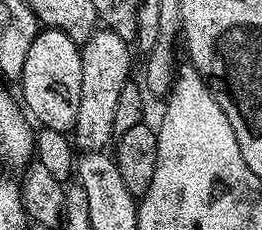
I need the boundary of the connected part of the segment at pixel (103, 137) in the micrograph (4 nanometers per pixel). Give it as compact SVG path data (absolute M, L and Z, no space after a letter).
M105 28L95 29L93 36L81 43L80 112L76 112L72 131L72 141L79 151L105 151L115 137L116 104L120 102L120 92L126 82L132 78L130 50L126 46L129 46L127 39Z

